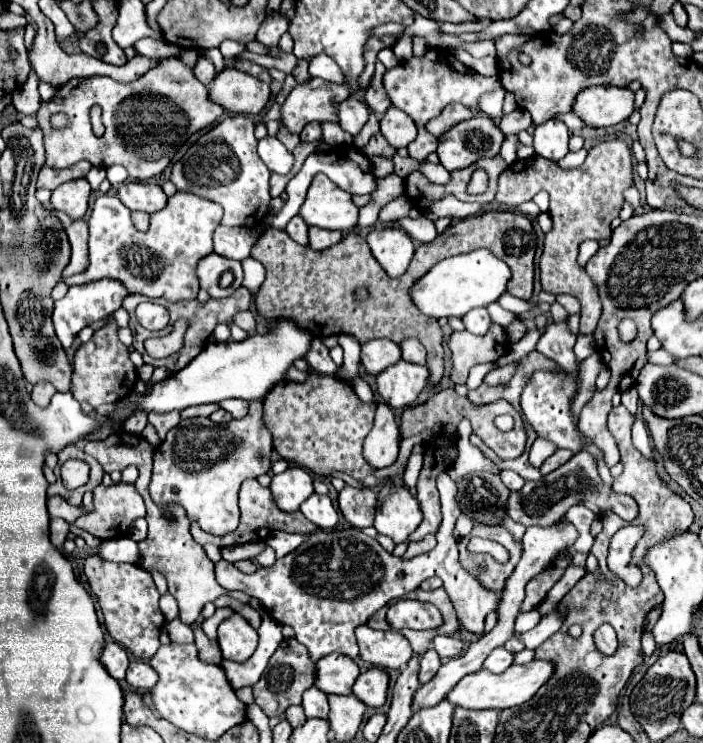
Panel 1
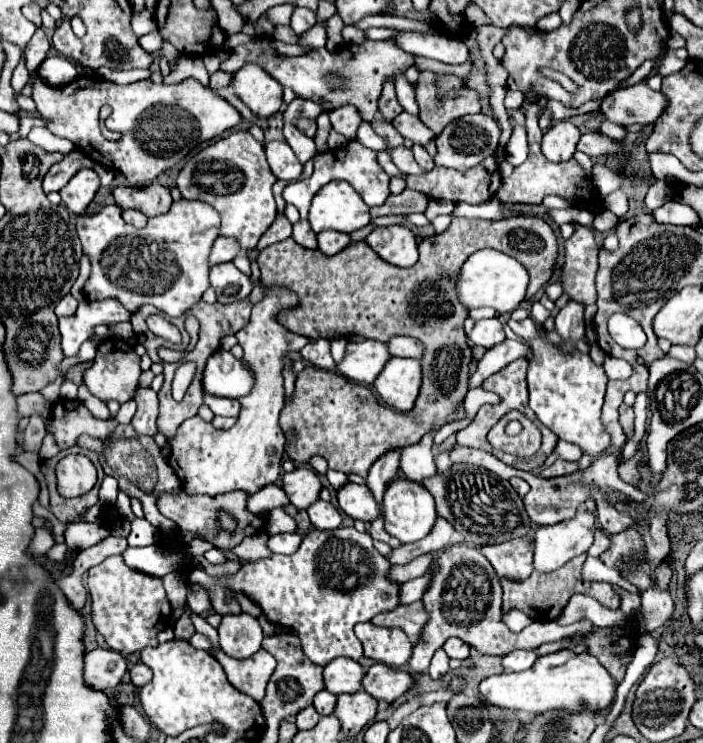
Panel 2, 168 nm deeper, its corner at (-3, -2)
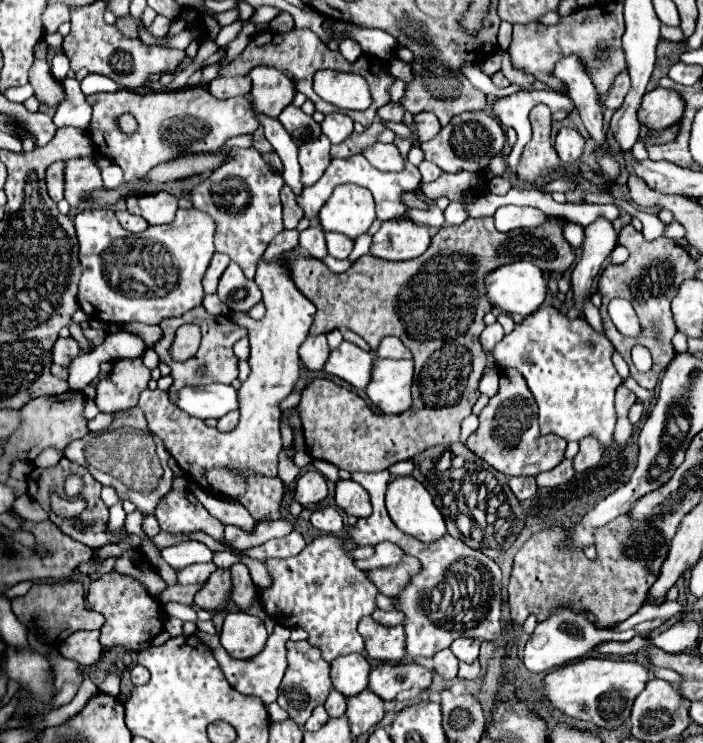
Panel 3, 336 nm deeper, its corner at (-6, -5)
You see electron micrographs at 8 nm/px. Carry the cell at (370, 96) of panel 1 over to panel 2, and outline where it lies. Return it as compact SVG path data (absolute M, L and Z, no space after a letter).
M386 81L384 83L384 89L382 89L382 95L378 99L378 111L384 115L384 119L392 121L396 115L400 115L404 109L402 105L398 103L396 99L396 91L394 91L394 83L392 81Z

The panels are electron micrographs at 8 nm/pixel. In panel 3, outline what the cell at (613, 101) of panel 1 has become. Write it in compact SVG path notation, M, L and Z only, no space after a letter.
M659 86L643 96L639 122L651 130L663 130L677 124L683 112L685 112L683 96L675 90L667 90Z

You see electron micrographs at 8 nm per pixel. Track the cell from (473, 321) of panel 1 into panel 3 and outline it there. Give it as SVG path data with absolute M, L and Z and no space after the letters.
M499 322L487 326L487 328L481 332L481 346L483 346L483 350L491 352L491 348L493 348L503 336L505 336L505 334L503 334L503 328L501 328Z

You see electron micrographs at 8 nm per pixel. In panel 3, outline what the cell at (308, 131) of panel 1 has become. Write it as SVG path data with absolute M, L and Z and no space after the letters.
M287 106L279 118L277 118L283 128L289 132L289 136L301 146L301 144L307 144L307 142L313 142L321 136L321 126L311 118L307 116L301 108L297 106Z

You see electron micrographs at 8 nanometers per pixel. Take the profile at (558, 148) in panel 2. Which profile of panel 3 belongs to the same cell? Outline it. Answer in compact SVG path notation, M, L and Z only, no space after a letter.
M561 128L555 138L555 150L563 162L575 162L583 154L585 140L575 128Z

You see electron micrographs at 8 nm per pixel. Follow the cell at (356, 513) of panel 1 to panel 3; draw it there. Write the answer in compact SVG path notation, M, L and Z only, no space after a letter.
M339 480L335 488L335 502L339 508L343 508L349 516L369 516L371 502L367 490L357 484L355 480Z

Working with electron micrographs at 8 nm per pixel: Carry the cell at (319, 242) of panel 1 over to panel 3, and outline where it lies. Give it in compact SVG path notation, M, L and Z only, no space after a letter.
M325 232L325 240L327 240L329 254L333 258L337 258L337 260L347 258L351 254L351 250L353 250L353 244L355 244L355 240L351 240L345 234L337 234L337 232Z

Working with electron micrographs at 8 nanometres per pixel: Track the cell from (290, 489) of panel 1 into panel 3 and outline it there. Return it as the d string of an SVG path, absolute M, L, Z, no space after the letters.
M307 470L297 478L295 500L299 504L319 504L327 498L327 480L317 470Z

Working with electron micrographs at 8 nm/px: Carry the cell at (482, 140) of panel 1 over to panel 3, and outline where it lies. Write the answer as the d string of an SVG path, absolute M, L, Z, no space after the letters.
M421 112L421 114L415 116L415 124L417 124L417 130L419 130L419 138L423 142L421 148L425 152L425 160L431 160L443 172L463 172L463 170L467 170L467 172L479 174L479 172L483 172L483 168L487 168L489 160L493 156L497 156L505 146L505 134L503 134L499 122L485 112L463 112L459 116L453 116L453 120L443 128L441 128L435 114Z

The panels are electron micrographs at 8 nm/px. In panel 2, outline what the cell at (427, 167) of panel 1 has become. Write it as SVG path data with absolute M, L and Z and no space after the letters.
M400 145L398 149L392 149L390 155L392 155L394 165L396 165L402 173L406 173L406 175L424 175L424 173L426 173L426 171L414 161L412 151L406 149L404 145Z

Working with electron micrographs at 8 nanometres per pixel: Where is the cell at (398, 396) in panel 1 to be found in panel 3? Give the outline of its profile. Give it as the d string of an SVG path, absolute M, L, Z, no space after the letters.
M375 358L365 392L383 414L401 414L411 406L411 382L413 360Z

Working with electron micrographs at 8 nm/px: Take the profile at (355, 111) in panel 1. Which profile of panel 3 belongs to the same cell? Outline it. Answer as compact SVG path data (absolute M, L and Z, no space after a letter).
M343 112L327 114L321 122L321 132L331 140L331 144L339 144L353 132L353 120Z

